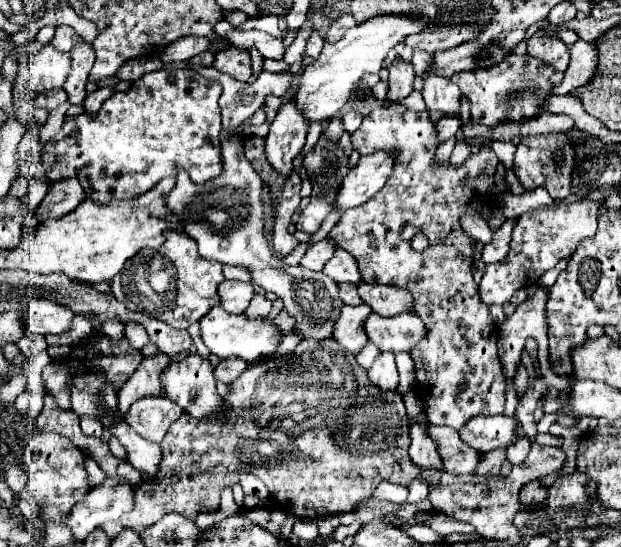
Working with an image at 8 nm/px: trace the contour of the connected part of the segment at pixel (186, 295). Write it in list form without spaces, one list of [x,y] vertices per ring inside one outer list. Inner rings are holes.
[[[169,231],[165,235],[167,241],[163,247],[147,249],[145,255],[137,253],[131,261],[127,261],[123,273],[113,277],[111,289],[129,311],[147,313],[147,317],[163,321],[175,329],[187,329],[219,303],[217,287],[225,277],[221,273],[221,263],[199,257],[197,245],[187,233]],[[153,275],[157,275],[157,289],[151,285]]]

